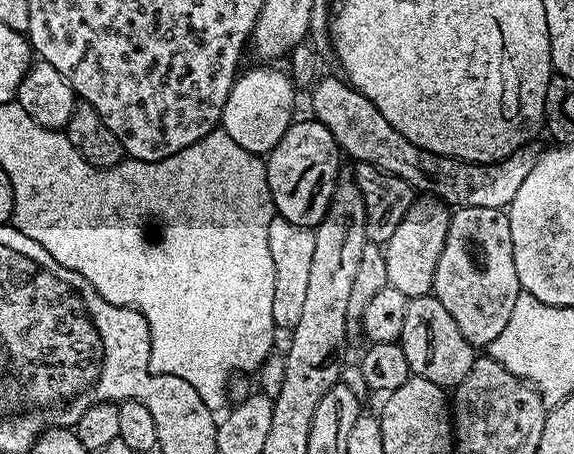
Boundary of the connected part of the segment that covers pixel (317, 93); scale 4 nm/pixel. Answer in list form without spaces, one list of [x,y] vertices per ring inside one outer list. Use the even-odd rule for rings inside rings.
[[[320,76],[314,82],[311,93],[311,109],[314,120],[321,122],[333,135],[340,150],[352,157],[352,162],[361,165],[376,165],[389,175],[397,175],[397,179],[405,179],[411,188],[423,195],[438,197],[451,207],[493,207],[506,210],[513,203],[513,195],[525,183],[529,171],[537,167],[537,161],[543,153],[544,146],[539,143],[522,145],[513,155],[500,161],[490,161],[482,165],[476,161],[462,161],[456,157],[437,155],[433,151],[425,151],[425,147],[417,147],[417,143],[409,143],[381,111],[361,91],[357,91],[342,76]]]

